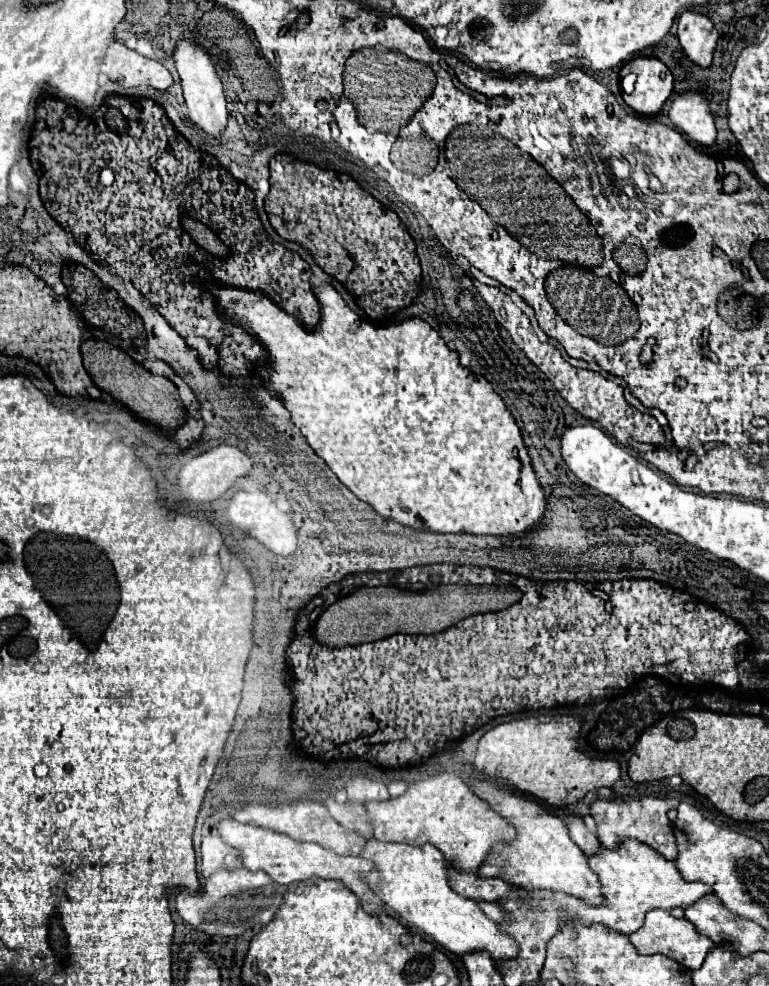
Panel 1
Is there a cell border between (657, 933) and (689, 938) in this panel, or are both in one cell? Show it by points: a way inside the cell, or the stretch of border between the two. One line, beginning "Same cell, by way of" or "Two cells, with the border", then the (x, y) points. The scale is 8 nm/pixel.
Same cell, by way of (674, 929)

